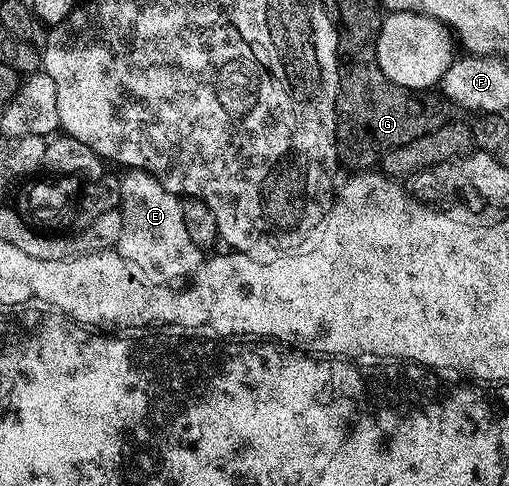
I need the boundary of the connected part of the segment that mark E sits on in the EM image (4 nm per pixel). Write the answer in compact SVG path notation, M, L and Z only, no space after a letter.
M131 169L125 174L128 175L120 178L119 209L124 211L124 228L118 247L119 257L129 267L137 266L145 274L143 277L152 284L176 282L179 278L191 279L199 275L201 266L205 265L206 254L186 233L181 199L145 170Z

